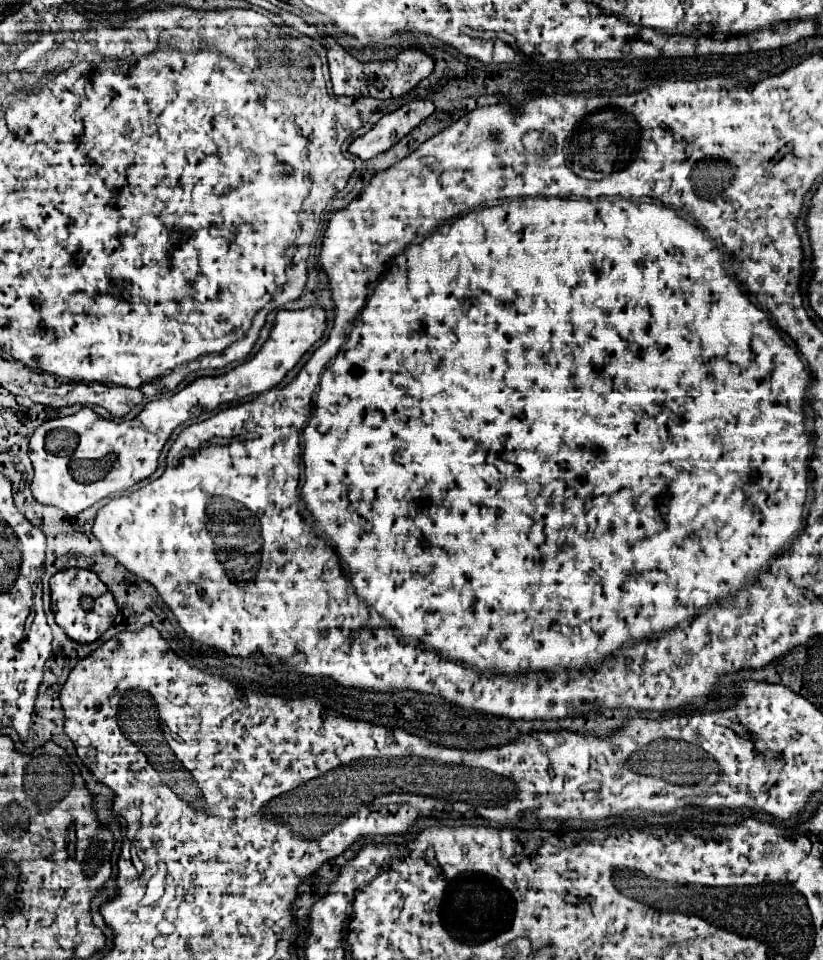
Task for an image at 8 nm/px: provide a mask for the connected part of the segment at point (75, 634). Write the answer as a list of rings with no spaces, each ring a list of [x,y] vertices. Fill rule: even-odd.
[[[66,569],[58,571],[50,579],[50,591],[52,591],[52,611],[56,617],[56,623],[64,629],[64,633],[76,641],[76,643],[92,643],[96,641],[112,623],[118,613],[114,595],[108,591],[108,587],[98,579],[94,571],[88,569]],[[82,597],[92,597],[94,599],[94,611],[82,611],[80,599]]]

